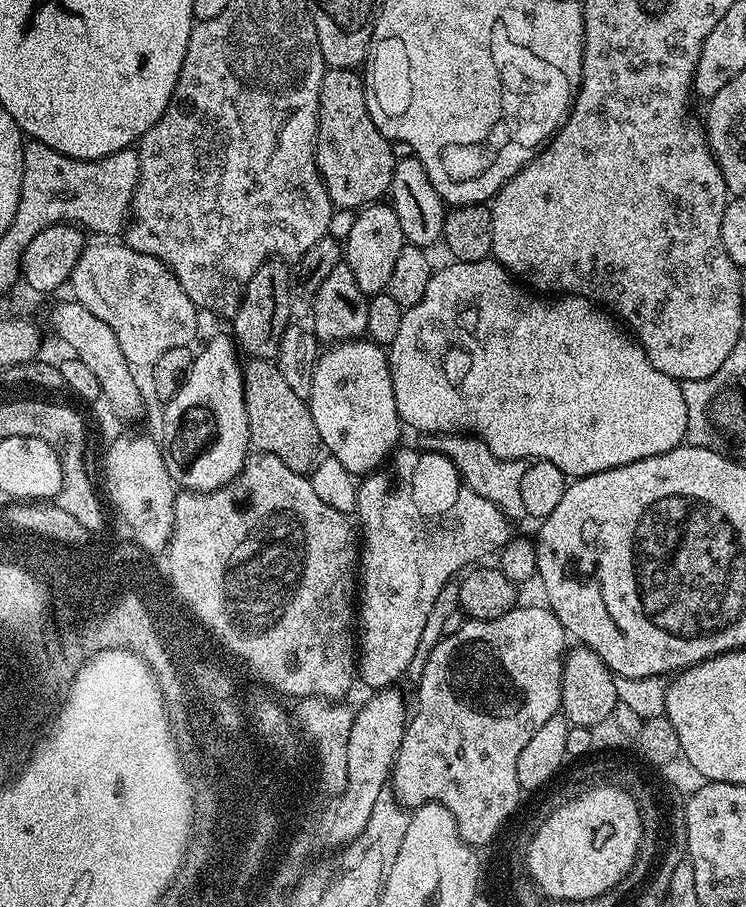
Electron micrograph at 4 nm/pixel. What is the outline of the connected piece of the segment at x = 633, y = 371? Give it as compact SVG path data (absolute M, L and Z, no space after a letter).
M495 258L469 264L448 262L445 268L437 267L426 286L426 294L422 294L422 302L404 309L398 338L394 338L387 353L394 386L394 402L398 406L401 425L408 427L409 424L410 427L417 428L417 433L420 434L478 436L495 456L503 460L549 460L554 462L554 466L558 466L558 470L562 470L565 476L579 478L626 466L630 462L638 462L658 454L666 454L684 444L688 411L679 383L654 367L639 343L605 309L584 296L564 294L559 298L545 298L517 283Z

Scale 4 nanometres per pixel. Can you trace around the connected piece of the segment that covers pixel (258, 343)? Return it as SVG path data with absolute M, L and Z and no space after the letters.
M276 258L254 270L254 278L250 278L238 310L230 317L231 335L235 339L237 349L245 357L275 361L282 334L293 319L292 288L288 285L288 276L290 280L289 265Z

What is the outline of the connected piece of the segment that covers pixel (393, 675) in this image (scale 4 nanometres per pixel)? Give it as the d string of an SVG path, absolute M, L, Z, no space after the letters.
M416 446L404 447L397 447L376 471L369 472L367 476L363 477L356 490L355 515L360 516L358 528L362 533L362 547L358 552L358 680L359 683L362 682L366 687L372 688L368 690L383 690L393 687L401 683L400 679L403 681L407 677L408 667L414 658L414 650L418 650L418 642L422 639L422 629L426 626L426 617L430 615L430 610L434 607L434 598L438 598L442 586L453 583L454 578L461 575L460 568L467 569L469 566L483 561L480 560L483 556L490 555L492 540L501 539L500 541L503 541L505 539L506 517L504 513L495 511L492 502L482 498L482 494L470 490L470 486L461 481L460 472L449 456L443 456L441 452L426 452Z

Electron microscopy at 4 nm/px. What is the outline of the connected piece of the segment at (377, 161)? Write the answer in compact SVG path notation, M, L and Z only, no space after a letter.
M325 67L318 98L316 165L336 208L359 210L389 195L398 159L392 148L370 118L365 77L351 68Z

